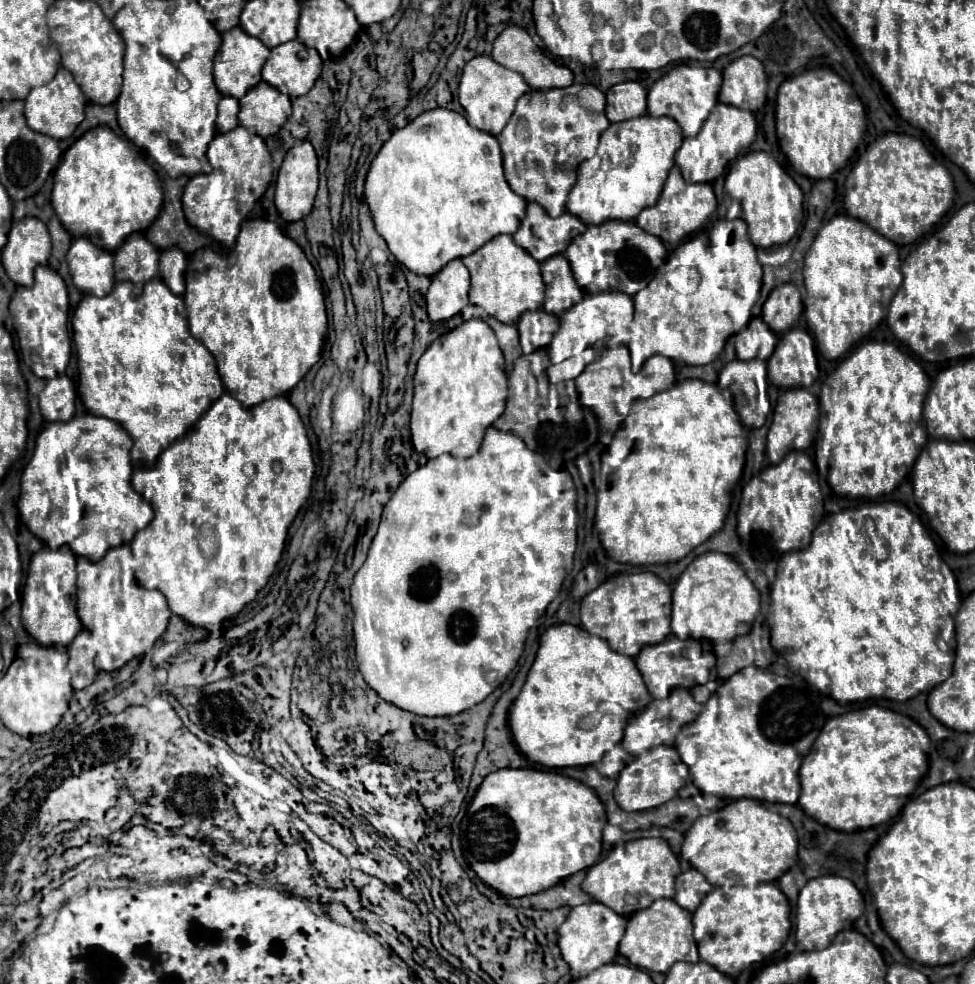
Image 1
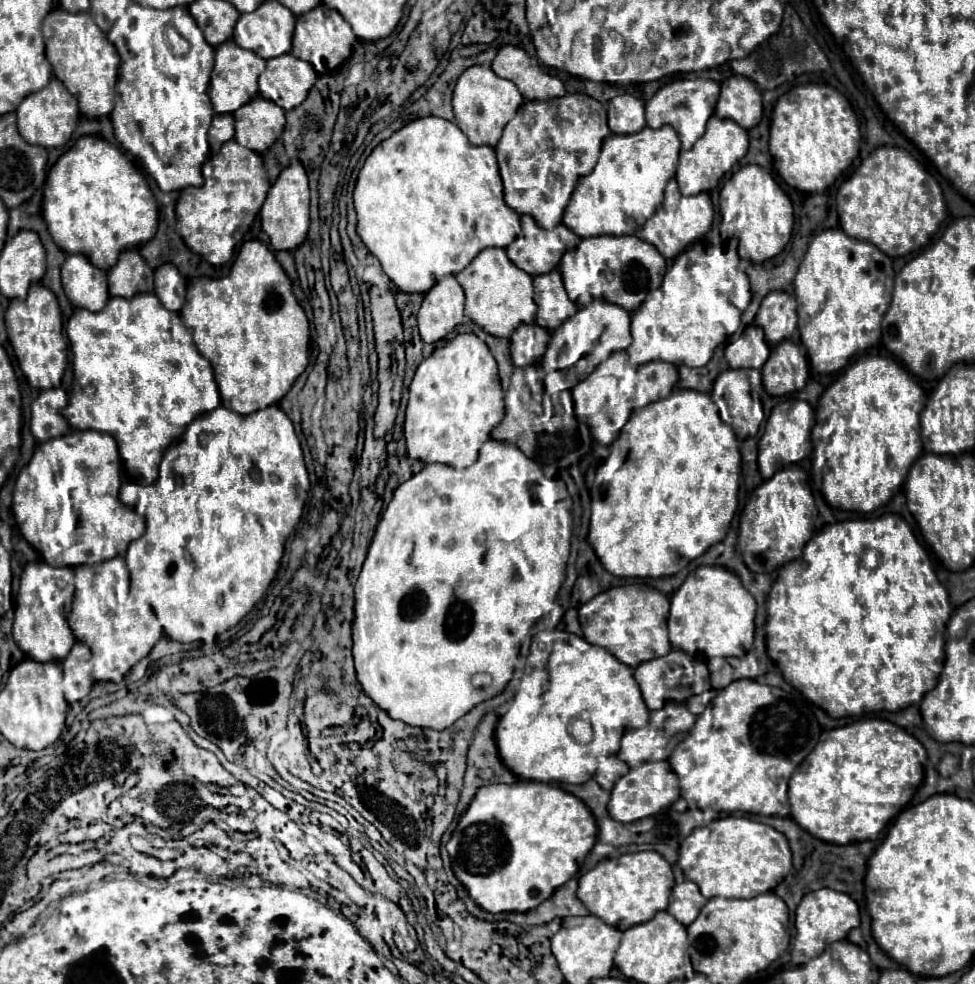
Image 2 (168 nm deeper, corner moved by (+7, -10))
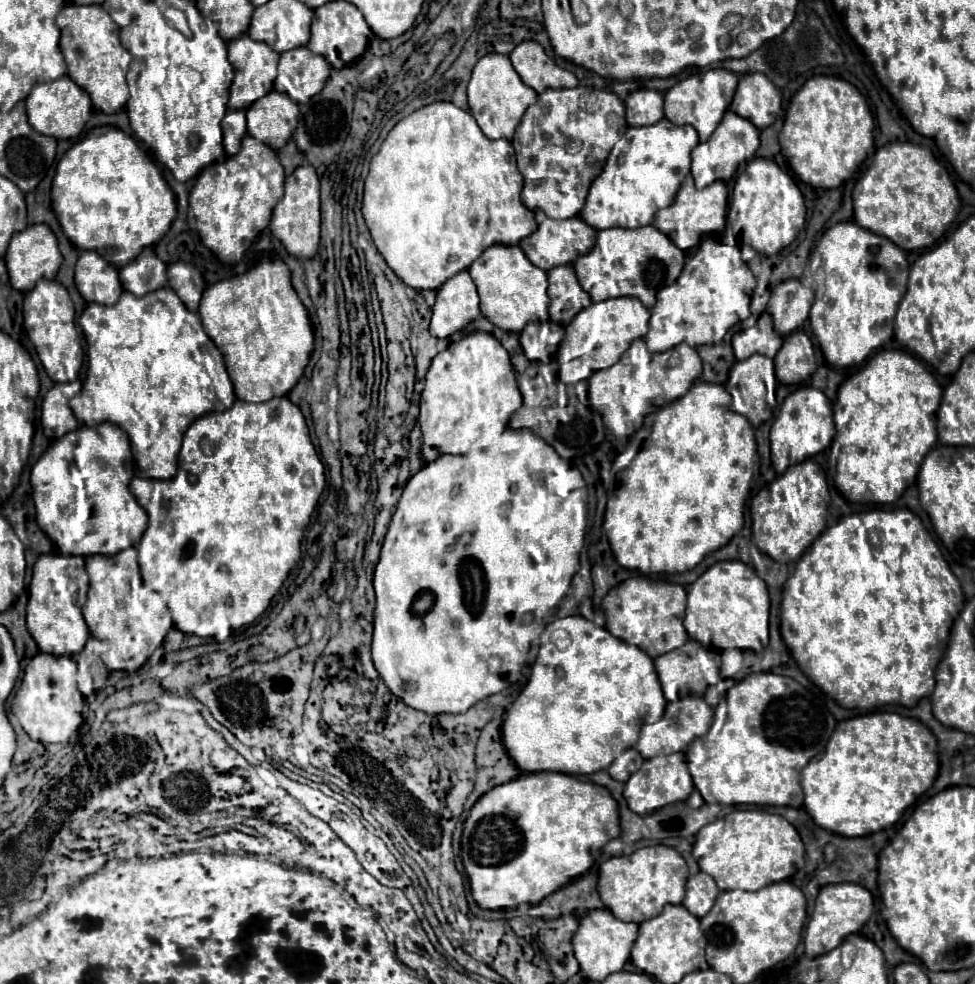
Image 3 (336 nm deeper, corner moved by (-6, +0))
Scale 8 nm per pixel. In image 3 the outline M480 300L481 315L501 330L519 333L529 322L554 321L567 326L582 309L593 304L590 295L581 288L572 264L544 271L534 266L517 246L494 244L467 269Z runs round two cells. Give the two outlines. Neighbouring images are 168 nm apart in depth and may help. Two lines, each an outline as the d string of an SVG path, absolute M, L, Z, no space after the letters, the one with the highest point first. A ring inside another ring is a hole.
M494 244L467 269L480 300L481 315L501 330L519 333L529 322L549 321L547 271L534 266L517 246Z
M572 264L547 270L547 279L549 319L555 324L567 326L582 309L593 304L590 295L581 288Z

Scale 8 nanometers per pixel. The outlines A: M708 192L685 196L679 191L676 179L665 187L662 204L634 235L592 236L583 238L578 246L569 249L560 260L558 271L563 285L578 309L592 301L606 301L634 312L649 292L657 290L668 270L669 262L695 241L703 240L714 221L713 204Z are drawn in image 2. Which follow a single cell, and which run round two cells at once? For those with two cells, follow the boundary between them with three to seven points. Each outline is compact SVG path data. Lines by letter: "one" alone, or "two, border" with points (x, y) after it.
A: two, border (633, 235), (637, 235), (651, 244), (667, 261)

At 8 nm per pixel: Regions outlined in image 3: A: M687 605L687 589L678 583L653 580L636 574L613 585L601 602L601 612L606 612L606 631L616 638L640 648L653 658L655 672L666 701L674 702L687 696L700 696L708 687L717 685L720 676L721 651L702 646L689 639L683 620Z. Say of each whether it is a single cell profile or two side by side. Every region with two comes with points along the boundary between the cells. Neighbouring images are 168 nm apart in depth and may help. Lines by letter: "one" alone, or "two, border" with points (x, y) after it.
A: two, border (689, 639), (678, 647), (666, 651), (653, 659)

